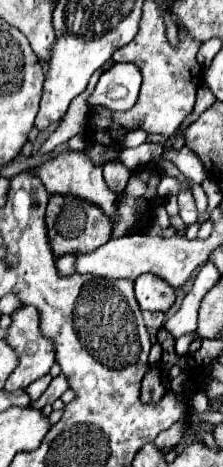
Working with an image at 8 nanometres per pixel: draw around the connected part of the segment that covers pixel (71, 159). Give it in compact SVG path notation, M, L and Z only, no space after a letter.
M64 150L58 156L42 162L40 166L30 170L32 174L36 174L36 178L42 180L42 184L46 186L46 190L50 194L58 192L58 194L72 194L72 196L80 196L90 200L92 204L100 206L110 218L116 214L116 200L118 196L114 192L108 190L104 178L102 178L102 168L92 164L92 160L84 154L84 152L76 152L76 150Z

